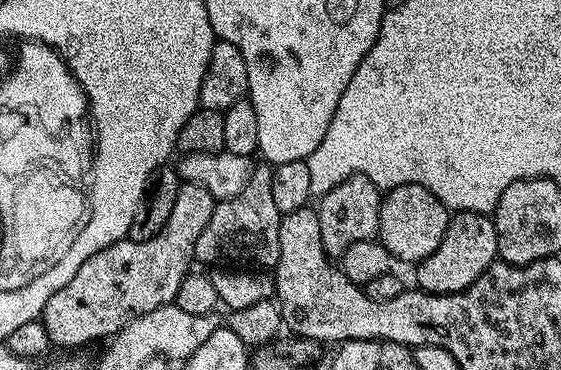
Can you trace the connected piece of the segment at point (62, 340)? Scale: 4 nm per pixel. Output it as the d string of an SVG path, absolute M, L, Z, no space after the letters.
M183 182L178 188L176 205L172 205L172 217L168 217L164 229L152 241L132 241L127 237L84 261L76 277L64 289L56 289L42 310L40 321L51 344L55 348L82 349L78 347L85 343L109 340L136 317L152 313L152 309L171 306L180 281L192 270L196 237L208 225L215 202L207 189Z

